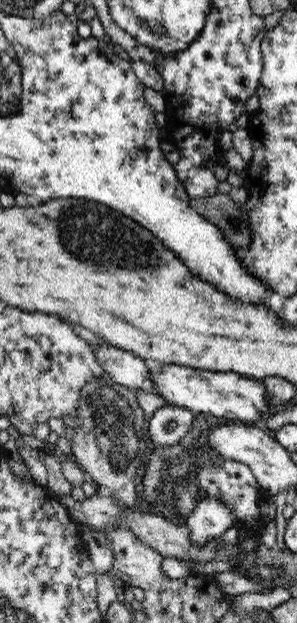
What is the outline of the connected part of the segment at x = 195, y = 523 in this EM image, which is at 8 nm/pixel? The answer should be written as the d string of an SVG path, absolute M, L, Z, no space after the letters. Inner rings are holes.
M218 501L199 503L191 514L184 526L189 531L189 543L196 550L202 549L229 529L230 513Z

